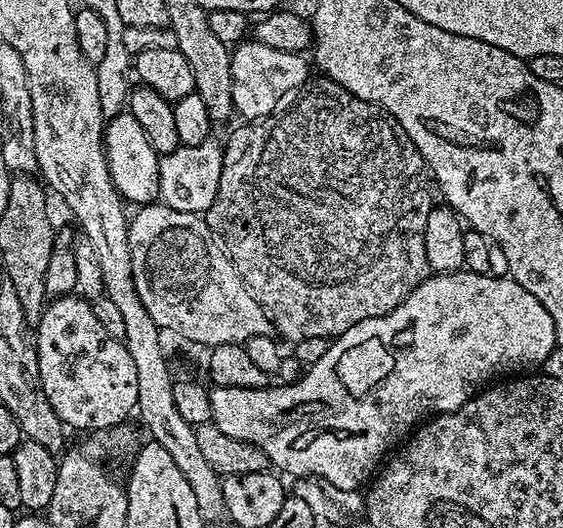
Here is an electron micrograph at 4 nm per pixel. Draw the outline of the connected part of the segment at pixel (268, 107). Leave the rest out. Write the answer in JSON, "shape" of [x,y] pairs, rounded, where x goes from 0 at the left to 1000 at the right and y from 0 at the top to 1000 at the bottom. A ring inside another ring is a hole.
{"shape":[[[451,72],[428,78],[414,93],[410,110],[414,206],[440,231],[481,222],[508,182],[545,161],[547,121],[542,112],[545,108],[535,100],[494,95],[458,81]]]}

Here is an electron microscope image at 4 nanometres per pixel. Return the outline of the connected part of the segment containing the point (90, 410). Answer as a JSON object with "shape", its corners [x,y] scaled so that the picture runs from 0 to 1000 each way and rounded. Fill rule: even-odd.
{"shape":[[[140,557],[94,566],[71,593],[71,623],[60,629],[75,739],[82,739],[82,754],[89,769],[96,769],[96,784],[103,784],[108,803],[123,813],[144,811],[149,818],[215,809],[226,797],[220,794],[242,780],[245,761],[245,701],[238,701],[238,678],[231,678],[231,663],[218,642],[206,638],[204,644],[192,631],[190,617],[163,583],[169,581]]]}

